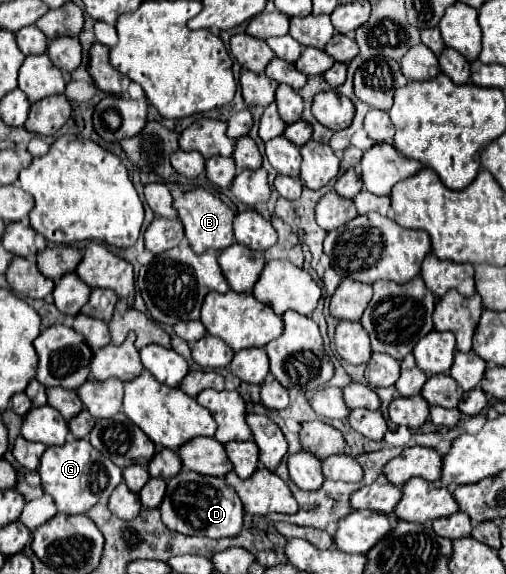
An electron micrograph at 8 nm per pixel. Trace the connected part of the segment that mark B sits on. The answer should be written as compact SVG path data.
M197 188L197 190L191 190L191 192L185 192L179 200L173 202L175 210L177 206L181 206L179 212L179 220L183 222L183 228L185 228L185 238L191 246L191 250L195 254L203 254L205 250L225 250L229 248L235 240L233 240L233 218L235 218L235 212L223 204L217 196L213 196L211 192L203 190L203 188Z

